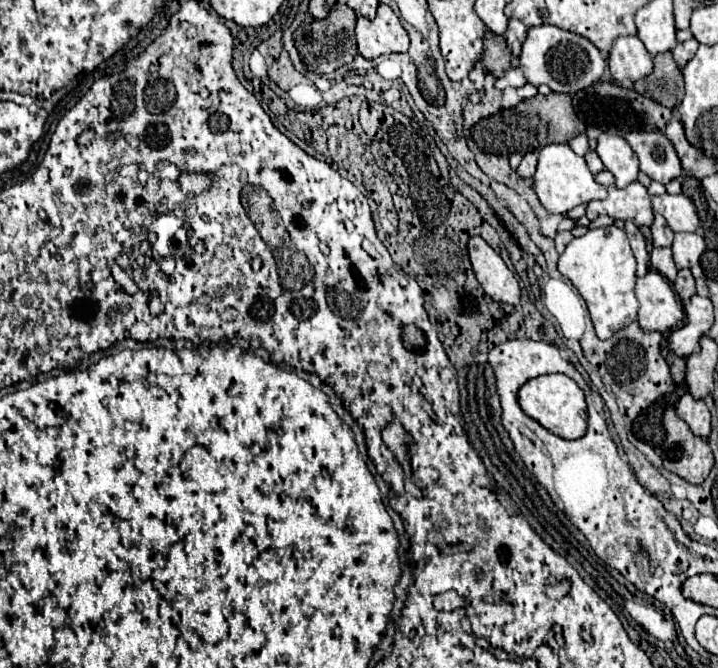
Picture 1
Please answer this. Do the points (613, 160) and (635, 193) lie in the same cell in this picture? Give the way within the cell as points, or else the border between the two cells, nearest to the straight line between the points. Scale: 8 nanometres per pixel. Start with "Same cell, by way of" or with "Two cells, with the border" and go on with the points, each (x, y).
Two cells, with the border (605, 170), (610, 171), (614, 175), (616, 186), (618, 188), (625, 188), (627, 187), (627, 185), (630, 185), (631, 183), (637, 181)

